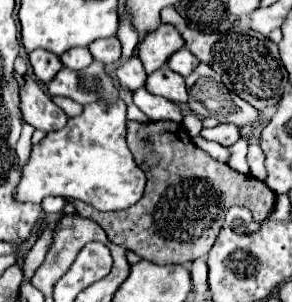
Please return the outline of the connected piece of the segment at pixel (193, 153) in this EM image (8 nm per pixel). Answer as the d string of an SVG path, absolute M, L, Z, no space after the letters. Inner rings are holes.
M127 122L127 146L147 176L143 198L137 204L125 210L101 212L77 200L69 202L73 202L79 216L95 220L111 242L129 248L145 260L155 264L185 264L205 258L215 244L227 208L247 206L257 214L253 216L257 222L263 222L275 208L275 192L265 182L243 176L227 164L213 160L191 142L181 124ZM251 188L257 188L257 192Z

